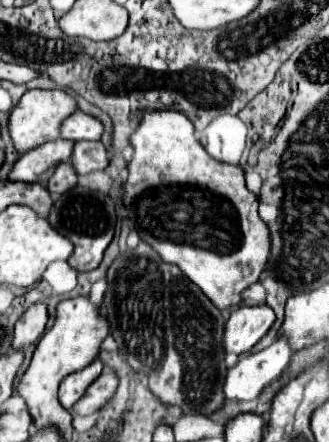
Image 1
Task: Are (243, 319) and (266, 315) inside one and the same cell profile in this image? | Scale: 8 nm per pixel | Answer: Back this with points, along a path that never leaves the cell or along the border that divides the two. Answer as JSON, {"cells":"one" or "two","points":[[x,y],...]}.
{"cells":"one","points":[[240,315]]}

